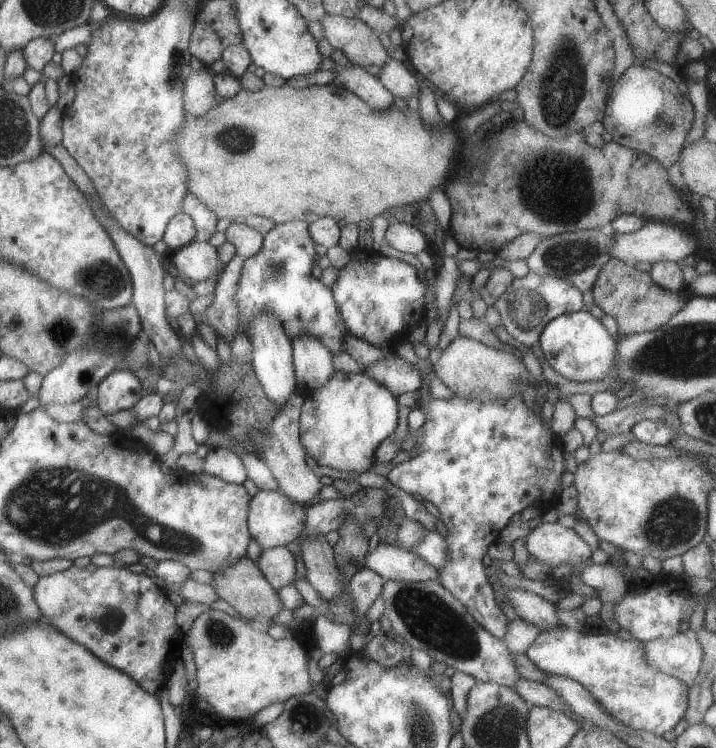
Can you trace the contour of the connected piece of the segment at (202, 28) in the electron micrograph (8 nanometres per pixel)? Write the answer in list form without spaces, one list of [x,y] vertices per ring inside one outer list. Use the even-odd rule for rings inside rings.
[[[196,20],[192,28],[189,51],[207,68],[223,57],[223,49],[219,34],[206,22]]]

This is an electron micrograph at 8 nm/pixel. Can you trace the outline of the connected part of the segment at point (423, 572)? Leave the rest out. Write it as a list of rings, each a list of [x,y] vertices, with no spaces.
[[[379,544],[366,555],[364,567],[374,570],[386,580],[440,582],[438,568],[430,566],[414,551],[404,547]]]

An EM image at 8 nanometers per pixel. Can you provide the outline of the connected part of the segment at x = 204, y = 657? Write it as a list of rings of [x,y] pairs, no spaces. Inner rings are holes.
[[[210,608],[202,612],[190,632],[185,634],[186,646],[194,654],[197,668],[197,679],[194,685],[196,699],[202,699],[212,706],[222,721],[249,722],[260,710],[275,702],[288,701],[292,696],[306,694],[314,690],[314,685],[308,676],[309,655],[295,638],[275,640],[267,631],[261,630],[244,619],[236,618],[224,611]]]

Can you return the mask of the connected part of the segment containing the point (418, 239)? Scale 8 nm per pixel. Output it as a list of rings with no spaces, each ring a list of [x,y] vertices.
[[[406,223],[389,224],[385,239],[392,248],[415,255],[428,250],[431,244],[418,227]]]

